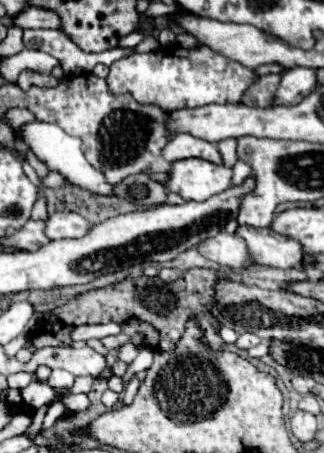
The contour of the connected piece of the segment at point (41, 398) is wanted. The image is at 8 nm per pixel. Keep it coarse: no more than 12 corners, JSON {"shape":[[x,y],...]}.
{"shape":[[32,381],[22,389],[22,399],[40,409],[58,399],[56,389]]}

